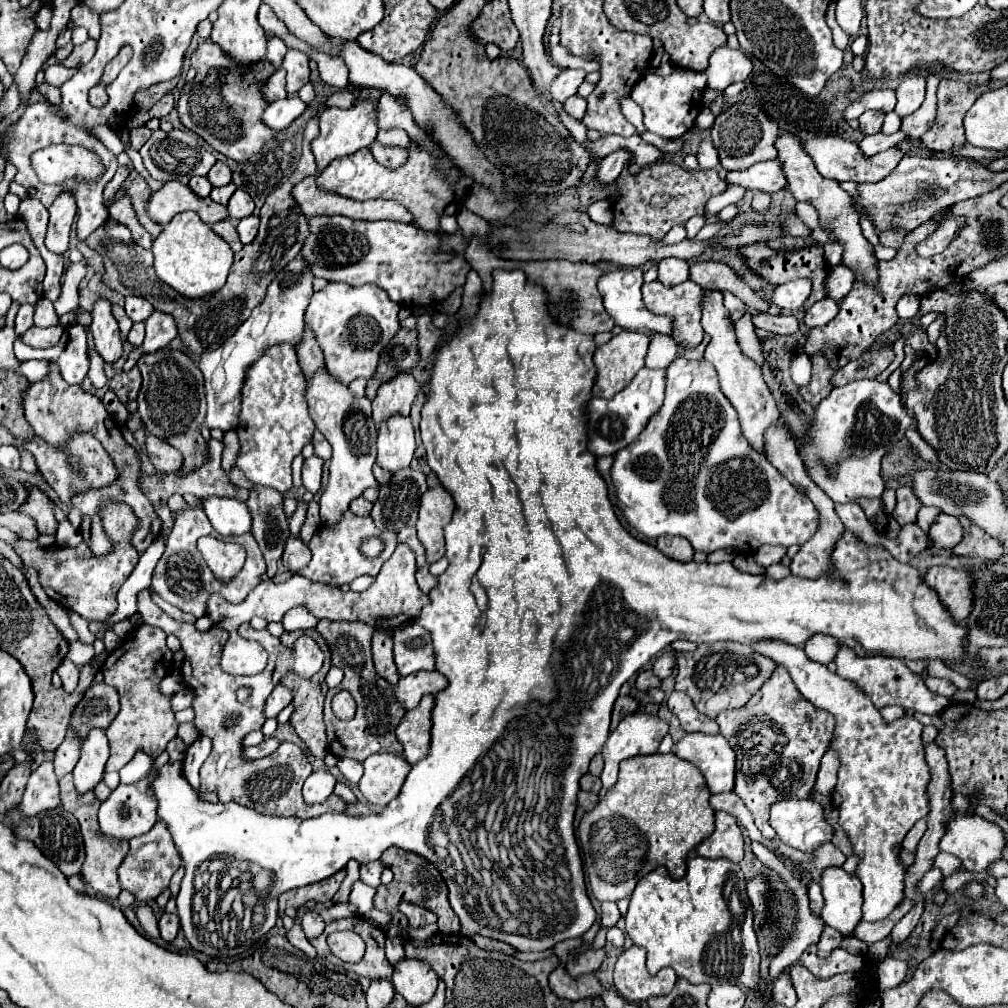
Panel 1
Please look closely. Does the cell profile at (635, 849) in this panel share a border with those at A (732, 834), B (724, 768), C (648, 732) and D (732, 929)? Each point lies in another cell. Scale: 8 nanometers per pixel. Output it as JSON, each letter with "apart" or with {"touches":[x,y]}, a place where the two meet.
{"A":{"touches":[709,835]},"B":{"touches":[696,767]},"C":{"touches":[628,758]},"D":{"touches":[667,872]}}

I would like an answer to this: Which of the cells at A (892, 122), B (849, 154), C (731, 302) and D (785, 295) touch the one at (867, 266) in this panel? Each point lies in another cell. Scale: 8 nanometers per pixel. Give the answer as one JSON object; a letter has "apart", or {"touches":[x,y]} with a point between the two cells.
{"A":"apart","B":{"touches":[816,166]},"C":"apart","D":"apart"}

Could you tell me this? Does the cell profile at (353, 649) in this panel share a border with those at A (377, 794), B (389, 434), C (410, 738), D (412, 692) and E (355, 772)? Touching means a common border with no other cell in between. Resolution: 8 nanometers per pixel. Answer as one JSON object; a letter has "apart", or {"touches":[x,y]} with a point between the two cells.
{"A":{"touches":[382,752]},"B":"apart","C":{"touches":[396,736]},"D":{"touches":[398,700]},"E":{"touches":[351,758]}}

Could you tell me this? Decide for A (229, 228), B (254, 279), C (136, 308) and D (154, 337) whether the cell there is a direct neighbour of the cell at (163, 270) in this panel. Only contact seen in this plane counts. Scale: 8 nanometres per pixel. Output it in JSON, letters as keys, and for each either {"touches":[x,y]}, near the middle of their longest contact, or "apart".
{"A":{"touches":[222,238]},"B":{"touches":[181,293]},"C":"apart","D":"apart"}

